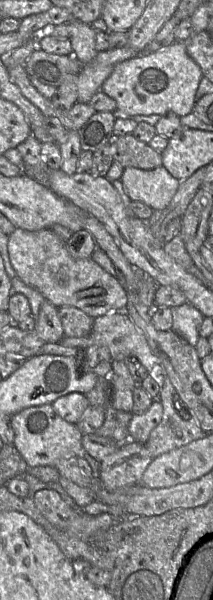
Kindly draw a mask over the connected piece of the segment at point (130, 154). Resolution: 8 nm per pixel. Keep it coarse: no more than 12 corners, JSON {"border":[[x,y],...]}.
{"border":[[132,134],[114,138],[114,160],[151,170],[162,155]]}

